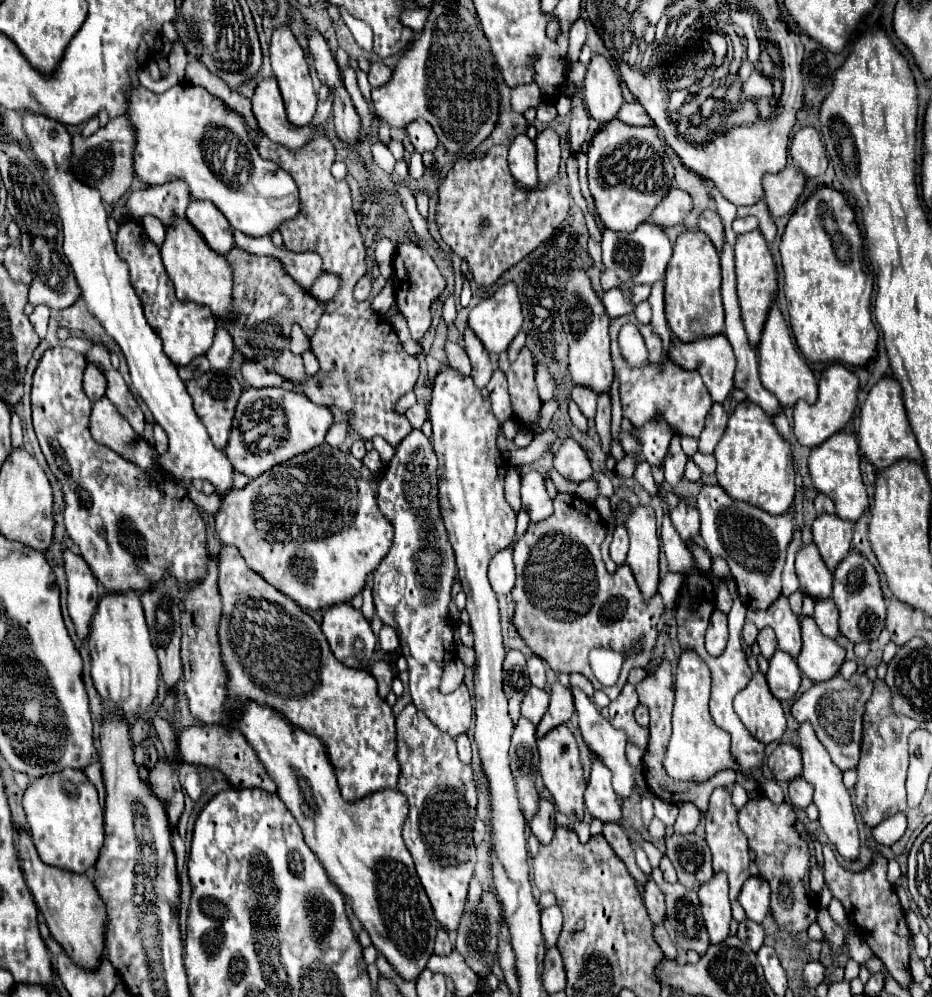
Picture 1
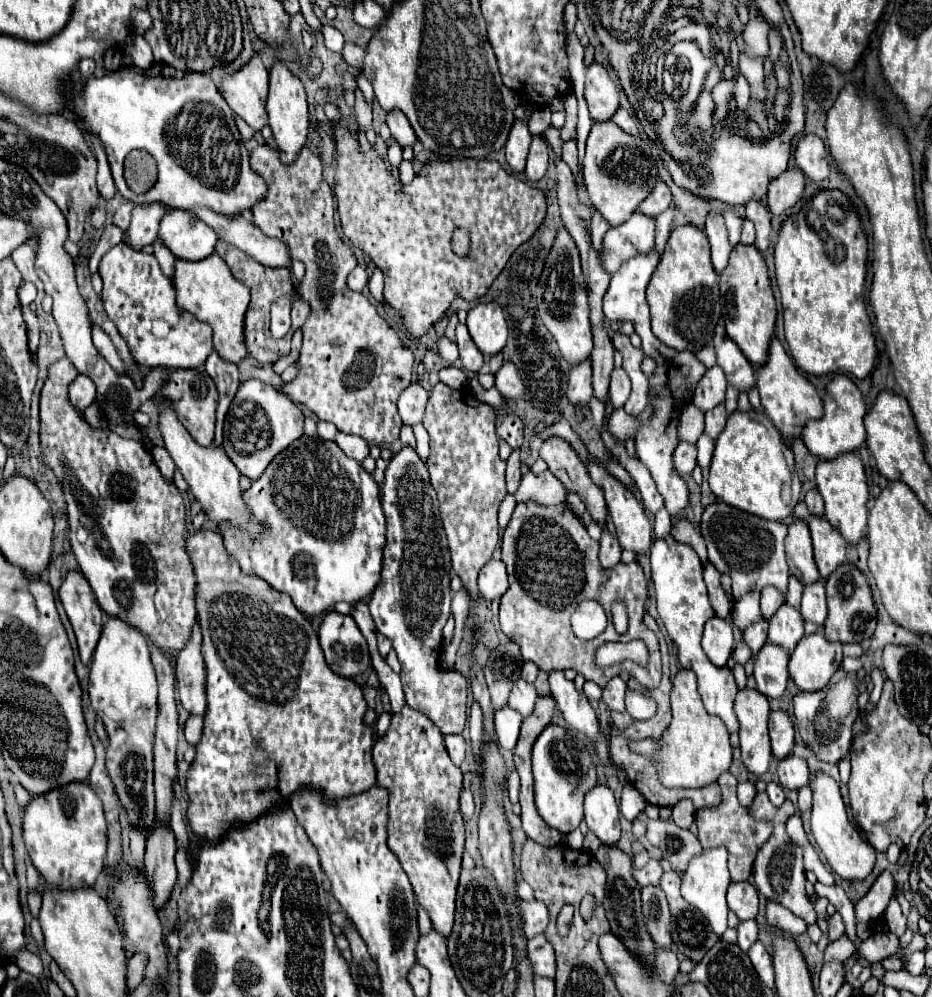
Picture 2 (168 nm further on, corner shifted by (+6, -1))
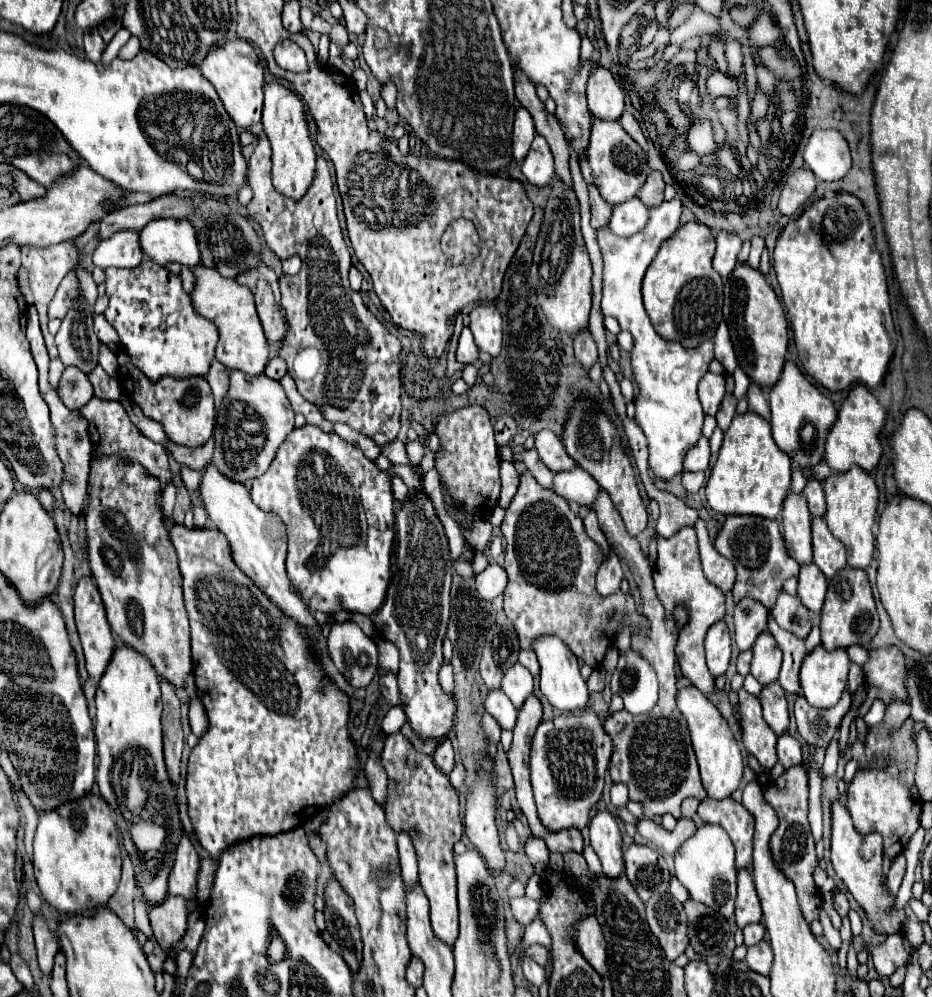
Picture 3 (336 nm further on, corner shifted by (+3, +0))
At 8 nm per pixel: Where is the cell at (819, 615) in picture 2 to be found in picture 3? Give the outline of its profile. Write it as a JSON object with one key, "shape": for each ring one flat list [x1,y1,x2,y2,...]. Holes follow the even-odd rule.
{"shape":[[815,564,801,566,801,572,799,572,797,580,799,580,797,596,801,598,801,602,809,610,813,610,813,618,817,622,819,614,821,614,821,608,823,608,825,594,827,594,827,580,825,580,823,572]]}

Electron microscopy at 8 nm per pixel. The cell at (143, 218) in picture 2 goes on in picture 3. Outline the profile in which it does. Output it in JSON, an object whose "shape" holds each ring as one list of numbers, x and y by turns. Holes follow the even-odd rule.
{"shape":[[117,232,109,240,99,242,93,264,99,268,137,268,143,260,143,252,137,244,137,232]]}

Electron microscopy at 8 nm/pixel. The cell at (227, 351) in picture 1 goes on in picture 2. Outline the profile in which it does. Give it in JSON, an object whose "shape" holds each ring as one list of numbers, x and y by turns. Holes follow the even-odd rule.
{"shape":[[212,351,204,363,204,369,206,373,210,373,210,377,216,381,218,385,218,393,220,393,220,399,218,399,218,411,222,415,222,411,226,411,238,391,238,365,236,363,230,363,226,359,222,359,216,351]]}

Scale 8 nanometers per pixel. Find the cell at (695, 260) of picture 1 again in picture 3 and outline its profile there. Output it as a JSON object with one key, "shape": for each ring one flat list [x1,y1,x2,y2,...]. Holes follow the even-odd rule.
{"shape":[[687,222,665,240,643,278,643,302,655,330,685,348,699,346,715,336,723,318,723,278,713,270,713,232,699,222]]}

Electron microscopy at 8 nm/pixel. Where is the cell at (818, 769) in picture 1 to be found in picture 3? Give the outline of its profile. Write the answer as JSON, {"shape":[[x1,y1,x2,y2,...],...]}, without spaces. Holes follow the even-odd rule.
{"shape":[[833,802,833,834,831,834,831,862,837,876,843,880,847,890,853,894,861,910,865,912,869,924,877,934,899,934,903,932,903,922,907,920,905,910,895,908,895,896,887,890,883,876,883,844,881,834,857,834,851,816,841,802]]}

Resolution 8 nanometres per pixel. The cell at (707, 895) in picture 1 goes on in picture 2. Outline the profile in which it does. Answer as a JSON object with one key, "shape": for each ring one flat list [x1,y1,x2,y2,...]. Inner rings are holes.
{"shape":[[722,847,712,849,712,851,702,851,702,855,694,857,694,861,690,861,688,873,682,875,682,897,690,905,694,905,696,909,702,911,702,915,708,919,710,927,714,929,714,933,718,937,722,937,722,933,726,931,726,915,728,915,726,889,730,885,730,875,728,875,726,859,728,859,728,853]]}

